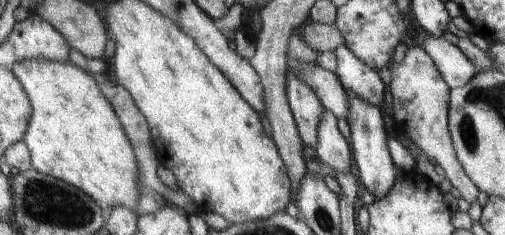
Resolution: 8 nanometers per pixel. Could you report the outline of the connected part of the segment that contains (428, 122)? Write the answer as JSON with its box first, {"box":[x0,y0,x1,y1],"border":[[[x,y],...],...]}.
{"box":[389,46,478,203],"border":[[[410,46],[400,63],[389,66],[390,94],[392,94],[392,116],[398,129],[416,144],[430,160],[436,160],[450,180],[451,186],[458,189],[469,203],[478,200],[478,187],[468,178],[453,148],[448,128],[450,88],[430,55],[418,46]]]}

